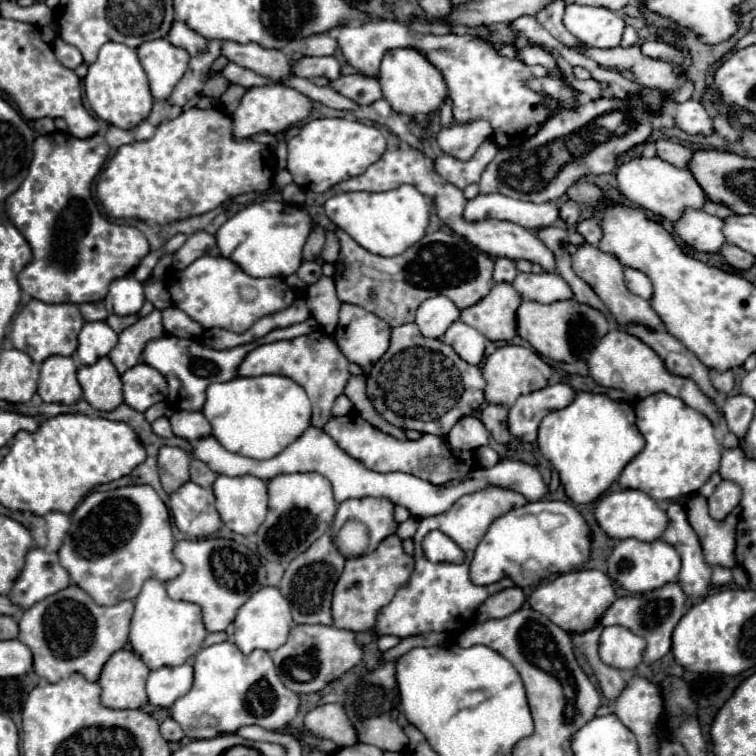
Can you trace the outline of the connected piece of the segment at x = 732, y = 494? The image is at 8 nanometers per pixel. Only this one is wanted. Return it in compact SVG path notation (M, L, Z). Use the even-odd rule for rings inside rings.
M723 480L717 490L709 496L709 514L715 520L723 520L727 514L731 514L731 510L739 504L741 500L741 488L731 482L731 480Z

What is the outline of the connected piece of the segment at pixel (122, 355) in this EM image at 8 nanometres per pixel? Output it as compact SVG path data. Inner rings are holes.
M153 310L149 316L137 320L133 326L119 334L119 344L111 350L109 358L115 364L117 372L123 374L127 368L133 368L141 362L143 348L147 342L165 336L165 328L161 324L161 312Z

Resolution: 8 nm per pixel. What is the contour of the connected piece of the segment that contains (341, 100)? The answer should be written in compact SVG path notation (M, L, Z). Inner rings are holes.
M291 76L287 82L285 82L289 88L295 88L299 90L301 94L305 94L307 98L315 100L315 102L321 102L329 108L339 108L339 110L355 110L357 104L345 96L341 96L339 92L331 90L329 86L315 86L311 80L305 80L305 78L297 78L297 76Z

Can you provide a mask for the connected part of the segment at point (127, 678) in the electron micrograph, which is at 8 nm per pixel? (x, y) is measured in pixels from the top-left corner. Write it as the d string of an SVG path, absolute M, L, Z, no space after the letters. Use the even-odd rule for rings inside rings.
M117 650L107 664L103 666L99 684L103 688L101 692L101 704L107 708L117 708L117 710L125 710L125 708L141 708L143 704L147 704L147 694L145 694L145 680L149 676L149 668L145 666L145 662L131 650Z

